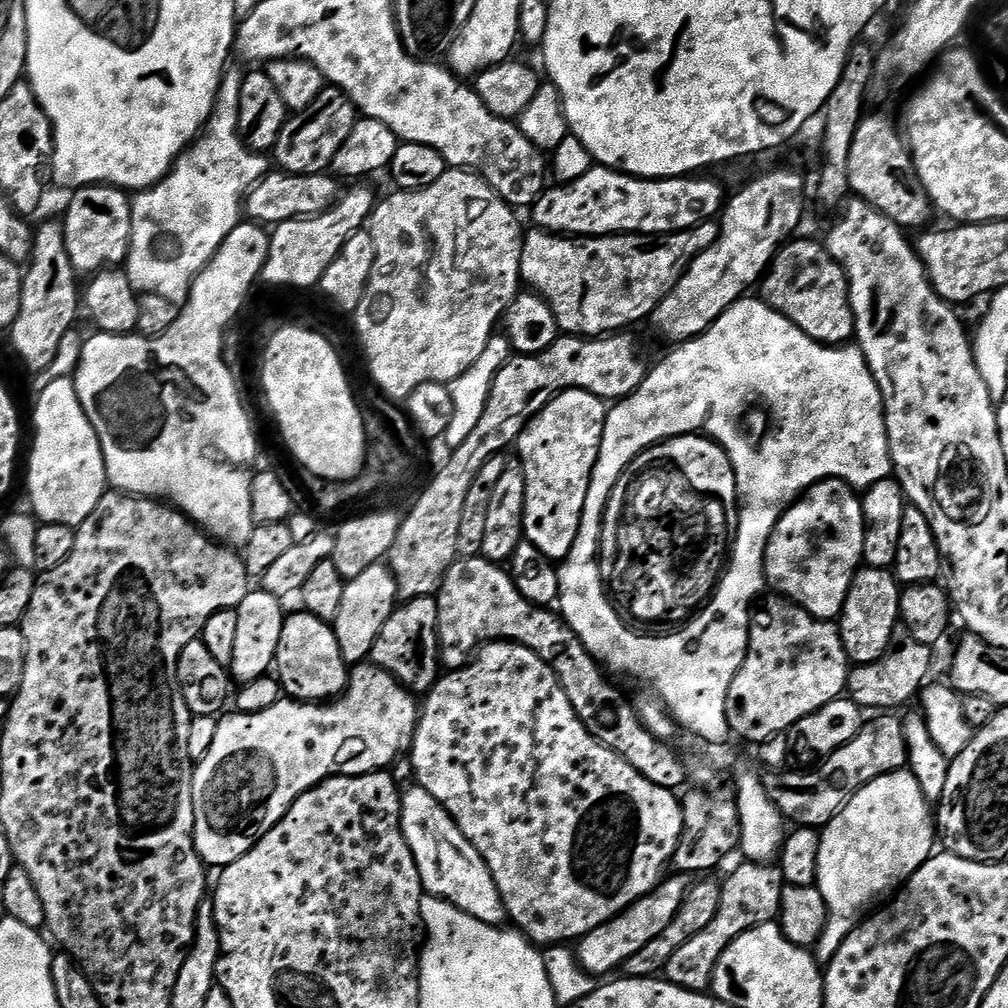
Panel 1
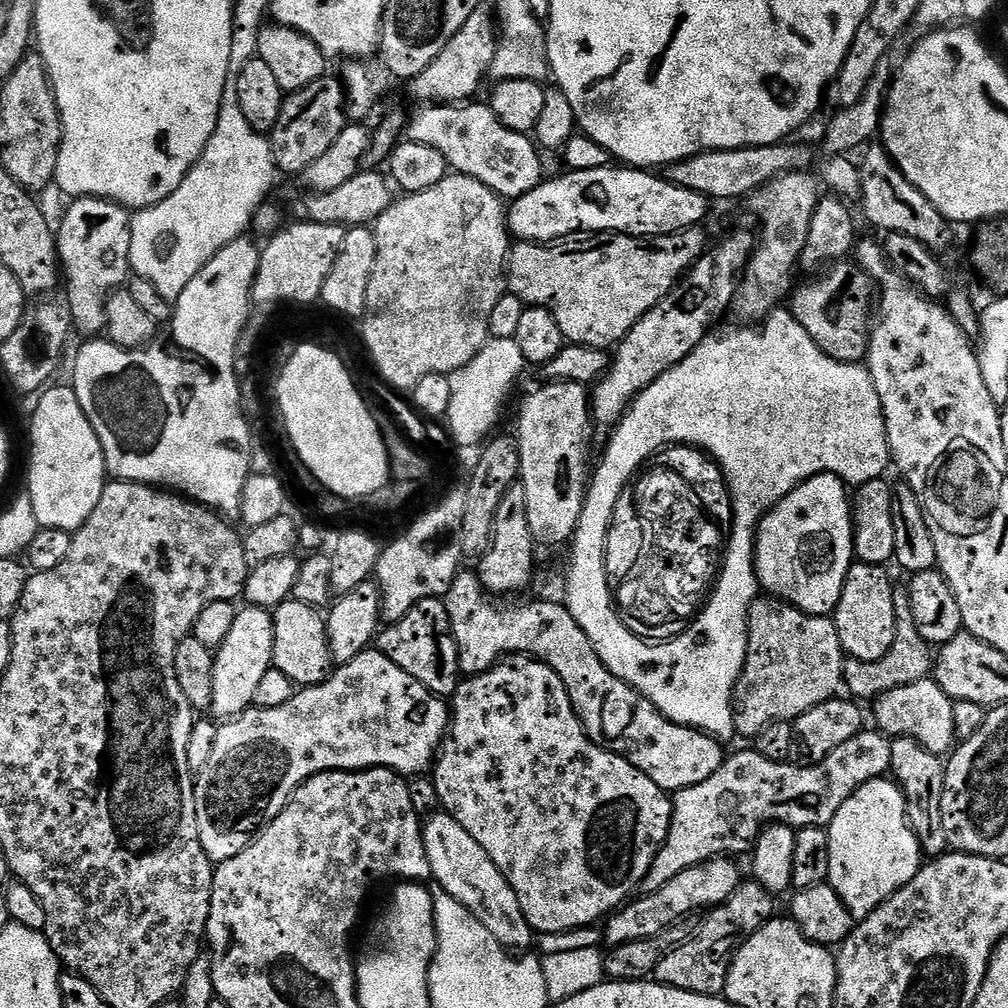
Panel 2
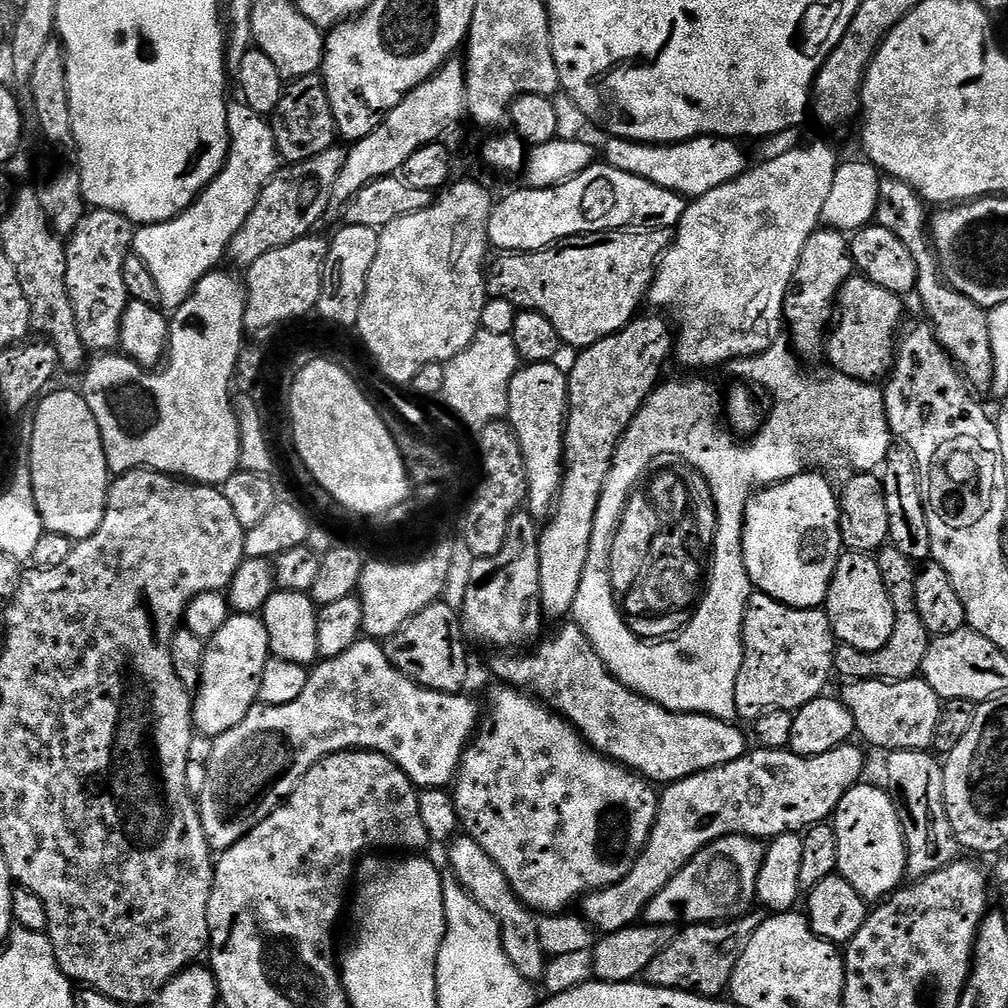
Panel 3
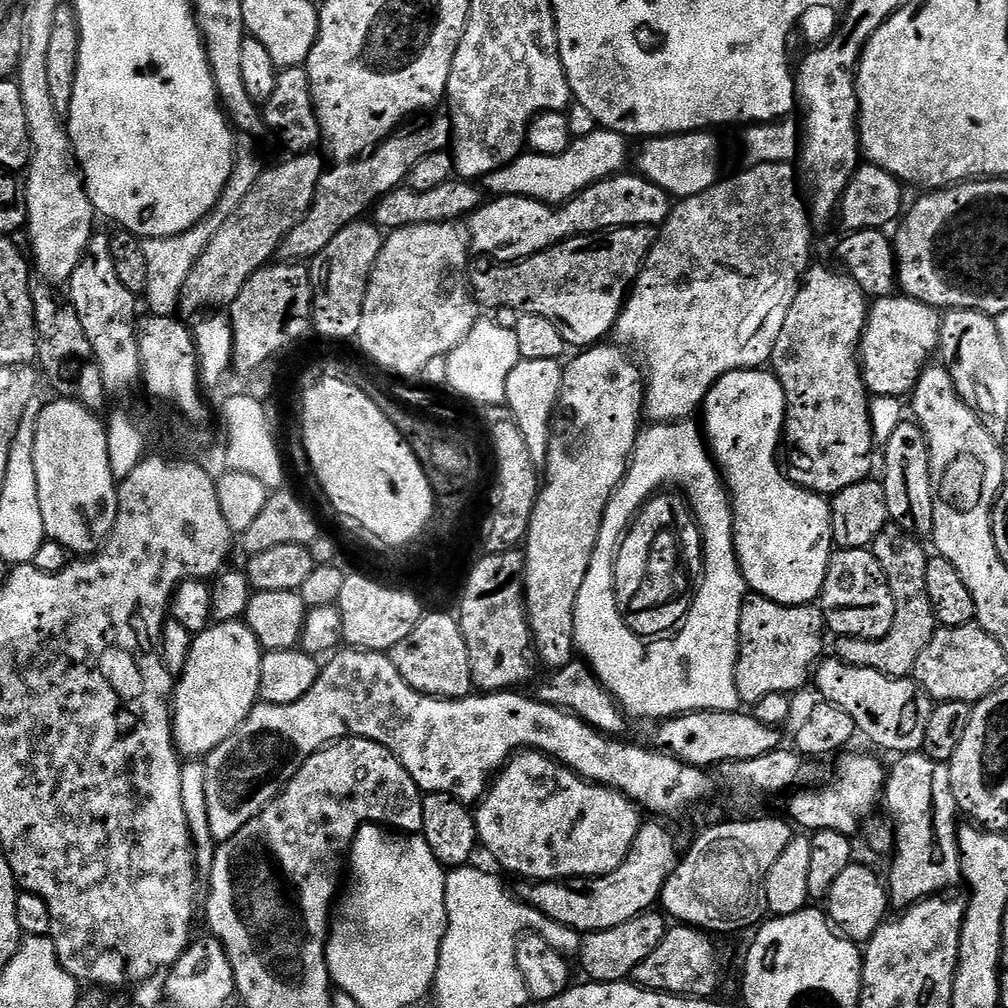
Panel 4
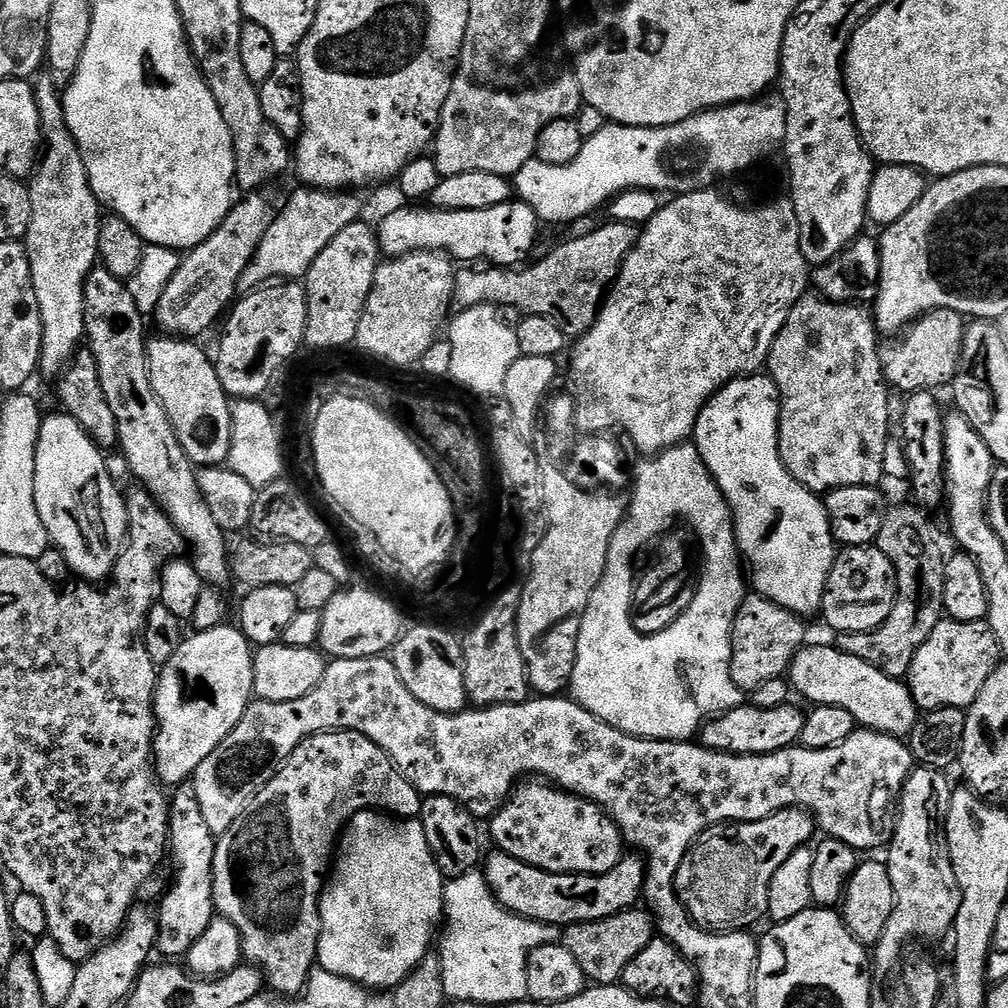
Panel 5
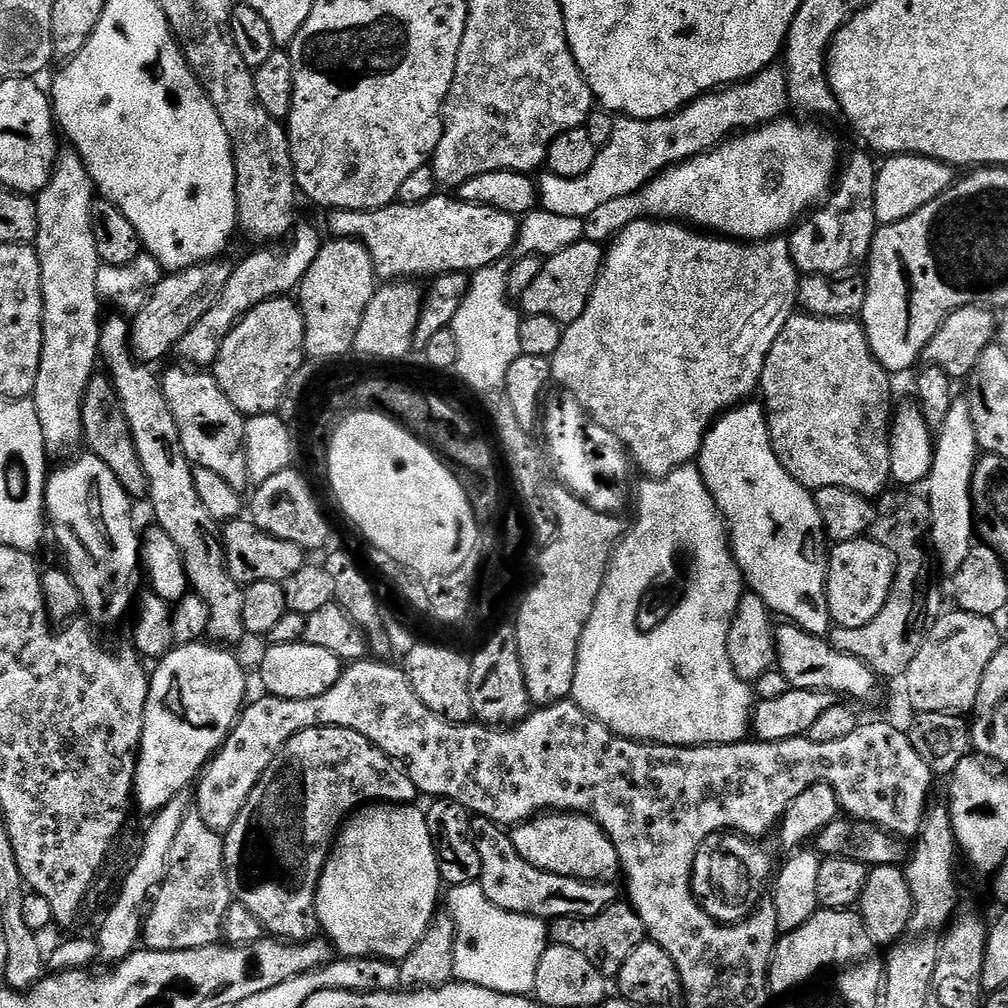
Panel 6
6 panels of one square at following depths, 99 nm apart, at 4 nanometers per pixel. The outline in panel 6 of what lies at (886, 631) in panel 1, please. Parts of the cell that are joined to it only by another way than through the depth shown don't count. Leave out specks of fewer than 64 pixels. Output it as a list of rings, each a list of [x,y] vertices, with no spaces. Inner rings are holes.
[[[861,538],[832,544],[828,552],[828,605],[832,622],[838,628],[861,628],[886,606],[892,589],[892,579],[896,577],[896,557],[893,549],[871,538]]]

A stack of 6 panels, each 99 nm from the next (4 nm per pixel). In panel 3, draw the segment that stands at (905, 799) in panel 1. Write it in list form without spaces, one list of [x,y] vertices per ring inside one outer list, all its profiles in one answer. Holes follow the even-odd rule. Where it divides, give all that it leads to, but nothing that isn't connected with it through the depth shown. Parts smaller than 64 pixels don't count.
[[[861,782],[838,802],[834,813],[834,827],[838,838],[837,873],[863,900],[880,902],[905,883],[908,871],[908,851],[904,831],[896,813],[896,804],[883,787]]]

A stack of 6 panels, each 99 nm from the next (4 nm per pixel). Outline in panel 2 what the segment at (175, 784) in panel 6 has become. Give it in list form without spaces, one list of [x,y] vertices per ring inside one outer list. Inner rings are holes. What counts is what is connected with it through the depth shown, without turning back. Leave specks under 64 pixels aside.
[[[244,606],[239,609],[234,618],[234,627],[230,634],[226,634],[226,642],[215,649],[214,655],[214,702],[211,711],[217,712],[220,718],[235,718],[248,711],[254,705],[254,694],[258,691],[258,686],[262,683],[262,677],[266,675],[266,670],[272,667],[272,655],[274,654],[274,622],[272,612],[267,608],[254,608]]]

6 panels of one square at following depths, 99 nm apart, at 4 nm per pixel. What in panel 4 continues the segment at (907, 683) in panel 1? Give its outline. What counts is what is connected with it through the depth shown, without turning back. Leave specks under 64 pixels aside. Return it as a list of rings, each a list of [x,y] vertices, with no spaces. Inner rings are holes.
[[[891,522],[885,526],[882,534],[878,534],[876,543],[870,550],[882,566],[884,577],[890,586],[890,594],[894,594],[894,626],[890,626],[886,638],[877,640],[836,636],[835,659],[850,666],[878,670],[878,674],[897,678],[908,678],[915,673],[918,654],[926,650],[938,627],[936,615],[930,606],[930,598],[926,594],[926,566],[930,556],[920,549],[920,544],[917,537],[908,535]]]

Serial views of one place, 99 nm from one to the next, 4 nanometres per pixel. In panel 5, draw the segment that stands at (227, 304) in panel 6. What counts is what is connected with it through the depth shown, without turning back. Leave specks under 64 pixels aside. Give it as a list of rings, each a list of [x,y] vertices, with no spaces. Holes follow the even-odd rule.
[[[297,187],[297,192],[288,200],[288,205],[277,211],[270,222],[270,230],[266,230],[266,238],[258,246],[254,258],[250,258],[250,266],[242,270],[240,292],[255,292],[273,282],[300,282],[307,277],[310,266],[314,266],[314,258],[334,242],[334,237],[346,226],[357,223],[361,219],[360,211],[364,204],[357,193],[352,190],[330,192],[322,188]]]

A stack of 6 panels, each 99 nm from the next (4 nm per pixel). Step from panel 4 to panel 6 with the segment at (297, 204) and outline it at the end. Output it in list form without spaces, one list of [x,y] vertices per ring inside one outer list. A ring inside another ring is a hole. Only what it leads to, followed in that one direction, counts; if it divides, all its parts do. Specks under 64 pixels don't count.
[[[224,258],[209,260],[165,275],[161,279],[150,302],[146,302],[146,306],[131,321],[132,346],[141,361],[153,362],[152,360],[162,359],[167,352],[171,353],[176,343],[210,310],[210,306],[218,302],[222,290],[230,282],[233,270],[233,265],[226,261]]]

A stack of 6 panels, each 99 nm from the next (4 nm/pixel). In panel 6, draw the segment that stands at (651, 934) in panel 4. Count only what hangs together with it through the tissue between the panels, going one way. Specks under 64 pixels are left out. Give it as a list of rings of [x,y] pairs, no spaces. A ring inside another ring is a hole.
[[[627,902],[611,904],[596,916],[563,916],[550,924],[551,943],[578,950],[578,954],[590,958],[596,969],[609,978],[616,977],[618,970],[622,970],[626,958],[630,958],[634,946],[638,946],[645,939],[642,918]]]

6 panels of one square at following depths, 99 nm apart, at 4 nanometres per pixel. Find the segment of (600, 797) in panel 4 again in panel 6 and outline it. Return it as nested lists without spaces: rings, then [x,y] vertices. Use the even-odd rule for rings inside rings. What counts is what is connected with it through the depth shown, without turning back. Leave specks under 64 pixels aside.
[[[549,810],[523,824],[515,825],[510,832],[514,850],[538,870],[562,874],[589,882],[612,882],[621,875],[620,859],[614,842],[590,817],[582,812]]]

